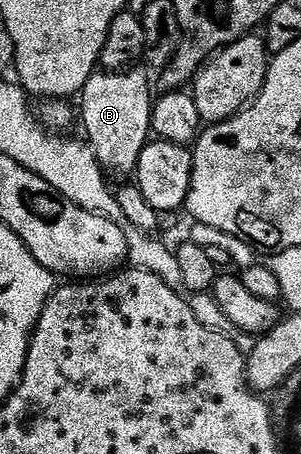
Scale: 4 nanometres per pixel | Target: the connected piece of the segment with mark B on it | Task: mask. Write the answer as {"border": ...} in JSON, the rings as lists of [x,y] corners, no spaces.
{"border":[[[139,65],[132,66],[122,73],[108,73],[106,70],[99,69],[89,77],[89,81],[83,86],[81,127],[83,123],[84,133],[82,132],[82,134],[85,136],[86,142],[91,144],[100,167],[112,176],[114,176],[113,174],[134,176],[137,165],[141,161],[141,153],[147,148],[148,142],[152,138],[153,94],[151,95],[150,77],[152,78]]]}

